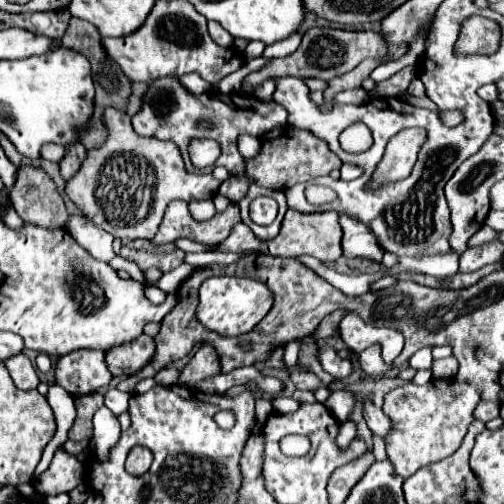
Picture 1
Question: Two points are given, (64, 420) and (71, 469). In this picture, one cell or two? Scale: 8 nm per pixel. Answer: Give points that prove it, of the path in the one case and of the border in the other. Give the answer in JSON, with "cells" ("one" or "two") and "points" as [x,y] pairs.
{"cells":"two","points":[[34,484],[39,475],[47,471],[52,458],[54,458],[54,452],[63,444]]}

